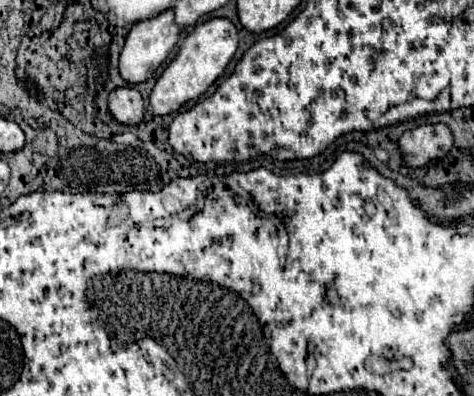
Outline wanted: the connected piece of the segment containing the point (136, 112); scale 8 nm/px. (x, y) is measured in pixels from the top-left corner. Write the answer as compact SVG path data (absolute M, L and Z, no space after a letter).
M119 87L109 95L111 115L125 125L139 125L143 121L143 99L133 87Z

